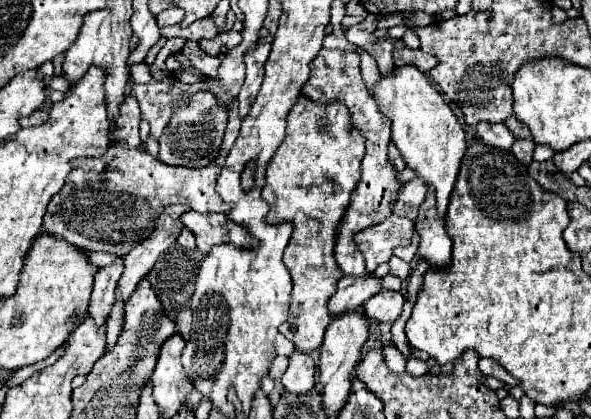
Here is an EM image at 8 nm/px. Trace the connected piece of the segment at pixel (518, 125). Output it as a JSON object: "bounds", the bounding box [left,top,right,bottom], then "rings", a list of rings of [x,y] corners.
{"bounds":[504,114,530,138],"rings":[[[512,114],[512,116],[508,116],[508,120],[506,120],[504,124],[510,128],[510,132],[512,132],[516,138],[530,136],[530,130],[528,130],[528,126],[526,126],[526,124],[522,124],[520,120],[516,120],[516,116],[514,116],[514,114]]]}

